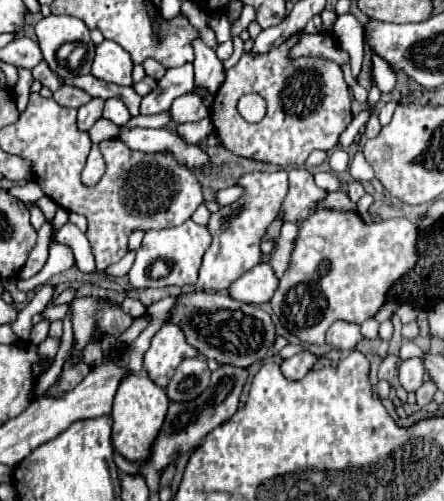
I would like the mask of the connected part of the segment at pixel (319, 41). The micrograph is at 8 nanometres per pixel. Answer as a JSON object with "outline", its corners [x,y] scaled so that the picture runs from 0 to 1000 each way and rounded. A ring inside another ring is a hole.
{"outline":[[[741,66],[682,70],[678,82],[655,98],[655,114],[678,114],[678,110],[723,110],[764,130],[786,122],[786,110],[759,94],[750,70],[741,70]]]}

